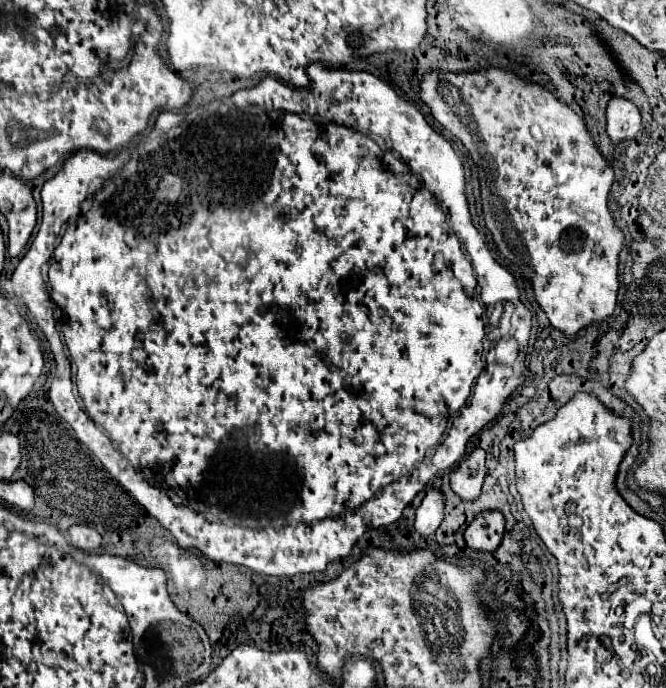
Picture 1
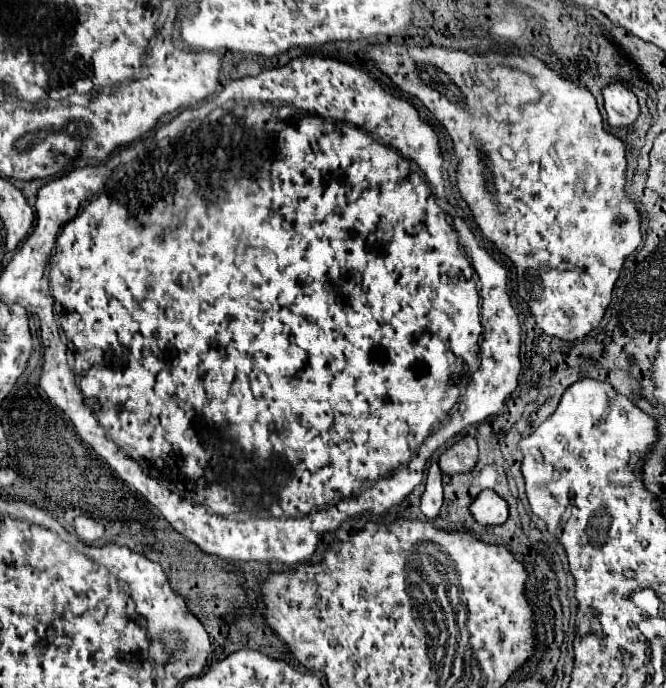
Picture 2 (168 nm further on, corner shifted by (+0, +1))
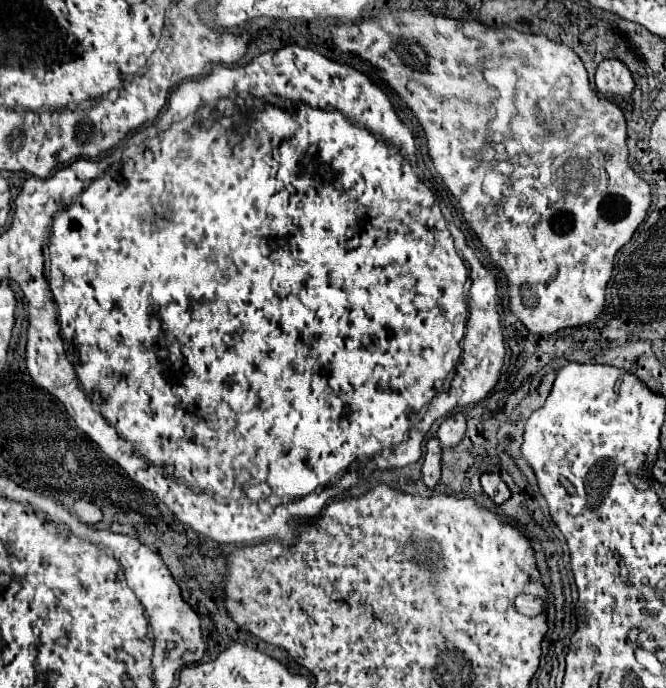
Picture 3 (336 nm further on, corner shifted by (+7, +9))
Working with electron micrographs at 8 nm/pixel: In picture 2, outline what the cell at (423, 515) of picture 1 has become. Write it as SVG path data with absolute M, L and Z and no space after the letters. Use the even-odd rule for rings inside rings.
M436 462L430 466L426 476L426 490L422 494L420 510L428 520L434 520L442 508L442 472Z

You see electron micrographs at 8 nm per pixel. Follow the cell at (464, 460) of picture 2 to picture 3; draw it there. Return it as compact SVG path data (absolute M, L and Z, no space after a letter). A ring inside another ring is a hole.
M459 412L459 414L453 414L449 416L437 430L437 438L441 440L441 448L451 448L451 446L457 446L465 436L465 416Z

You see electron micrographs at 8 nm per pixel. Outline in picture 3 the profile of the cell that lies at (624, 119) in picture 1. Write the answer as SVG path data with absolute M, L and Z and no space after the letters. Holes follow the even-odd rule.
M607 58L597 66L595 84L601 94L631 94L635 88L629 68L615 58Z

